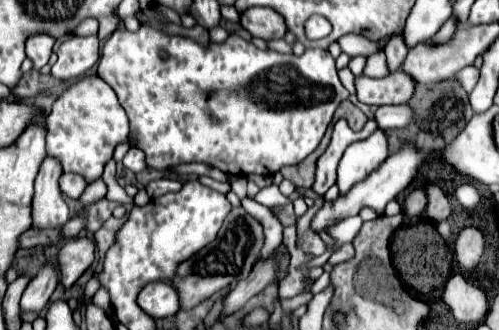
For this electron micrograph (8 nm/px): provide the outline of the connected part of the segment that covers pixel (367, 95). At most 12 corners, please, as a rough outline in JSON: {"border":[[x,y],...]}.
{"border":[[403,71],[383,79],[357,77],[357,99],[367,105],[401,105],[415,83]]}

